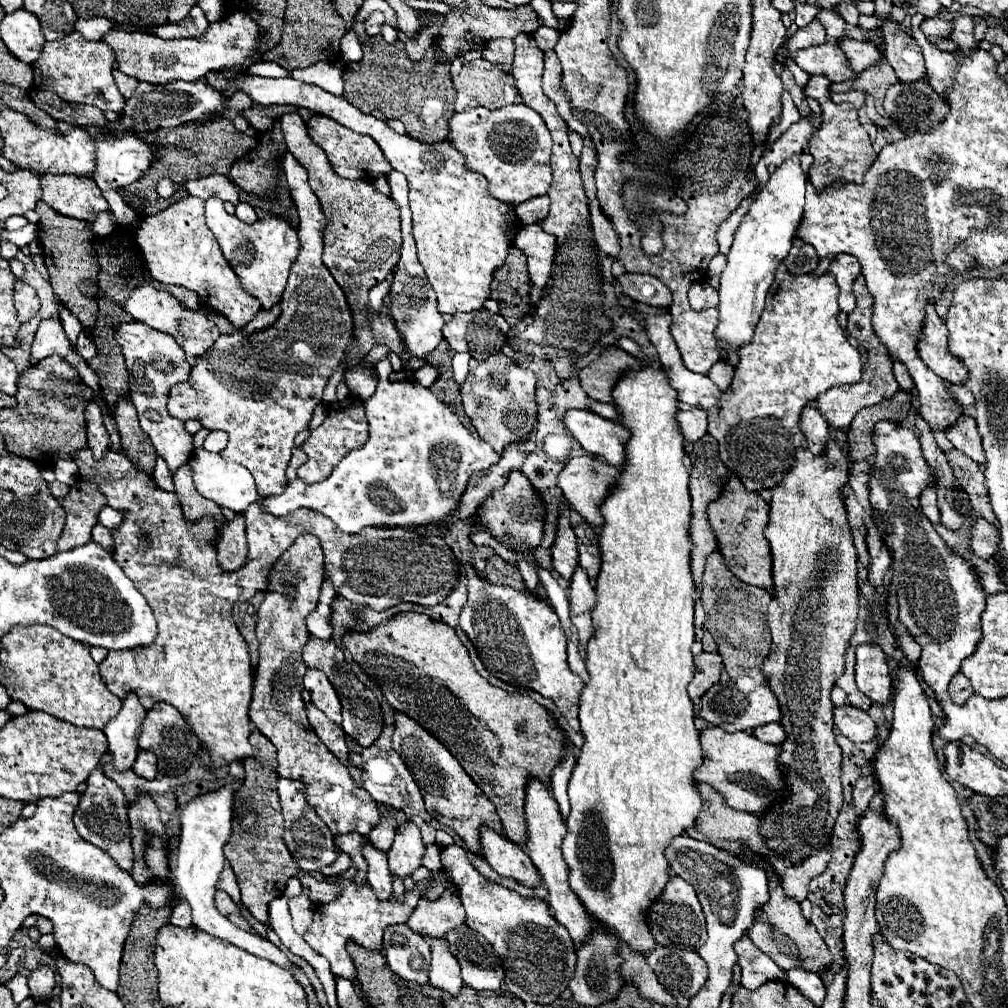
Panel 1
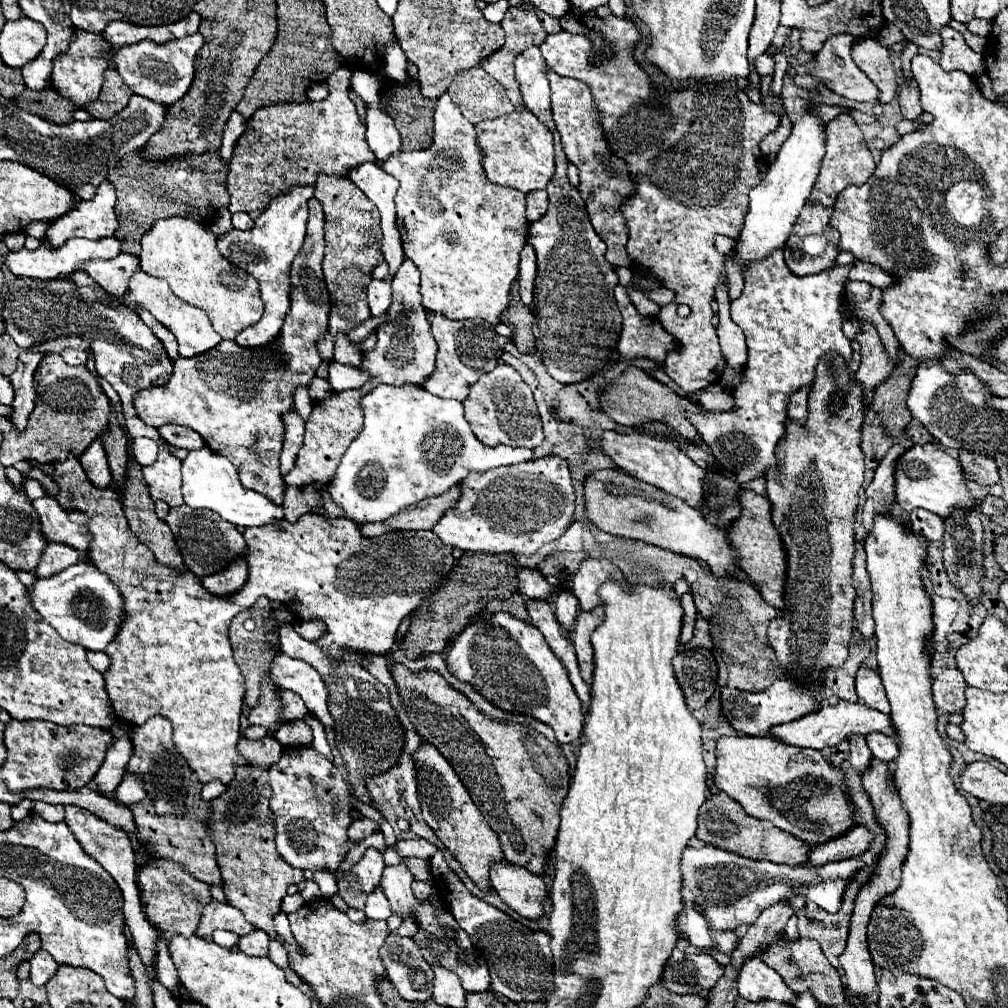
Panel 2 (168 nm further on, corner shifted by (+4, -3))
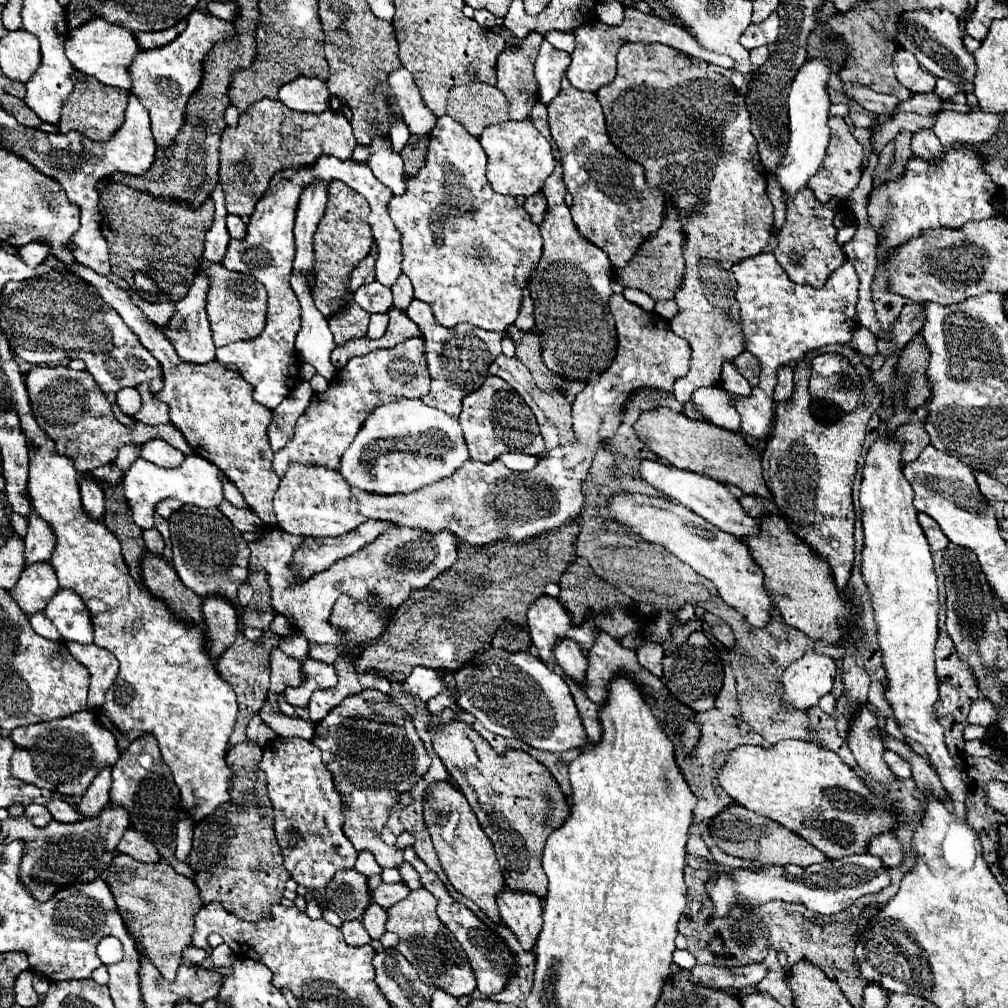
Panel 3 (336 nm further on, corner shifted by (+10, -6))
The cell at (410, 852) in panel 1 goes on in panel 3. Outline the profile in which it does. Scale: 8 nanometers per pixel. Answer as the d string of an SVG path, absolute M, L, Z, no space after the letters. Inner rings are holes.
M411 890L409 898L397 902L395 906L389 908L389 920L387 920L387 930L395 932L399 936L399 946L397 950L411 962L423 984L435 986L441 990L447 990L447 994L453 994L455 998L469 996L475 990L475 976L471 972L467 954L455 940L455 936L439 922L435 914L435 898L427 890Z

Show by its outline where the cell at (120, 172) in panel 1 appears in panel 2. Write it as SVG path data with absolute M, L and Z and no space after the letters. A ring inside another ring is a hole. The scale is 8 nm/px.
M105 179L91 201L77 203L75 211L69 211L61 219L57 219L45 237L49 237L53 247L61 247L65 241L73 237L85 237L85 239L103 239L111 237L119 221L113 213L113 201L115 201L115 189L111 187L109 179Z

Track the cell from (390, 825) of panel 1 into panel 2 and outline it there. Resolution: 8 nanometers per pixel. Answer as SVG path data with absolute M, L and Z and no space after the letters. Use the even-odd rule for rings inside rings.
M369 847L361 857L361 861L355 863L353 869L343 877L343 881L337 881L337 887L339 887L337 893L347 901L349 907L363 909L367 895L381 881L383 867L385 867L383 853L375 847Z

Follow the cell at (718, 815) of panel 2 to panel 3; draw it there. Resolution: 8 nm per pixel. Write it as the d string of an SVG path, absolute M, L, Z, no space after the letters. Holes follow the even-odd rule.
M739 804L729 806L727 810L723 810L713 820L711 834L713 834L713 840L717 842L717 846L723 852L727 852L729 856L739 856L743 860L753 860L761 866L767 866L767 864L775 864L775 866L789 866L789 864L811 866L811 864L819 864L819 862L827 860L827 856L821 850L817 850L815 846L811 846L811 842L799 838L791 830L785 830L785 826L769 820L767 816L751 812L751 810L747 810Z

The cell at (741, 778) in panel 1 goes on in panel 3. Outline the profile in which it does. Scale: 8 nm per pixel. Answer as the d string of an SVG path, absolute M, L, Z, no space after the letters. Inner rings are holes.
M783 740L773 748L739 746L719 772L719 782L737 804L783 824L833 860L863 854L867 840L901 826L901 808L887 796L873 794L863 778L817 742Z

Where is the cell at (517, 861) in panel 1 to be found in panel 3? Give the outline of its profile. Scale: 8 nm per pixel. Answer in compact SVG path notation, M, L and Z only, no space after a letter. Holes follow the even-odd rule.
M503 890L497 896L497 906L503 924L517 936L523 950L531 950L539 938L543 918L541 918L541 898L533 894L521 894L513 890Z

